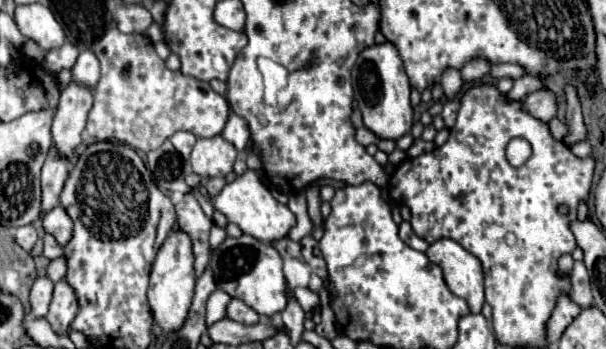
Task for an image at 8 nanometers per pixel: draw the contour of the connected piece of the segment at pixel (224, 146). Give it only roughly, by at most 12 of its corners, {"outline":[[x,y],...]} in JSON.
{"outline":[[221,134],[197,138],[191,168],[201,178],[225,178],[237,150]]}

